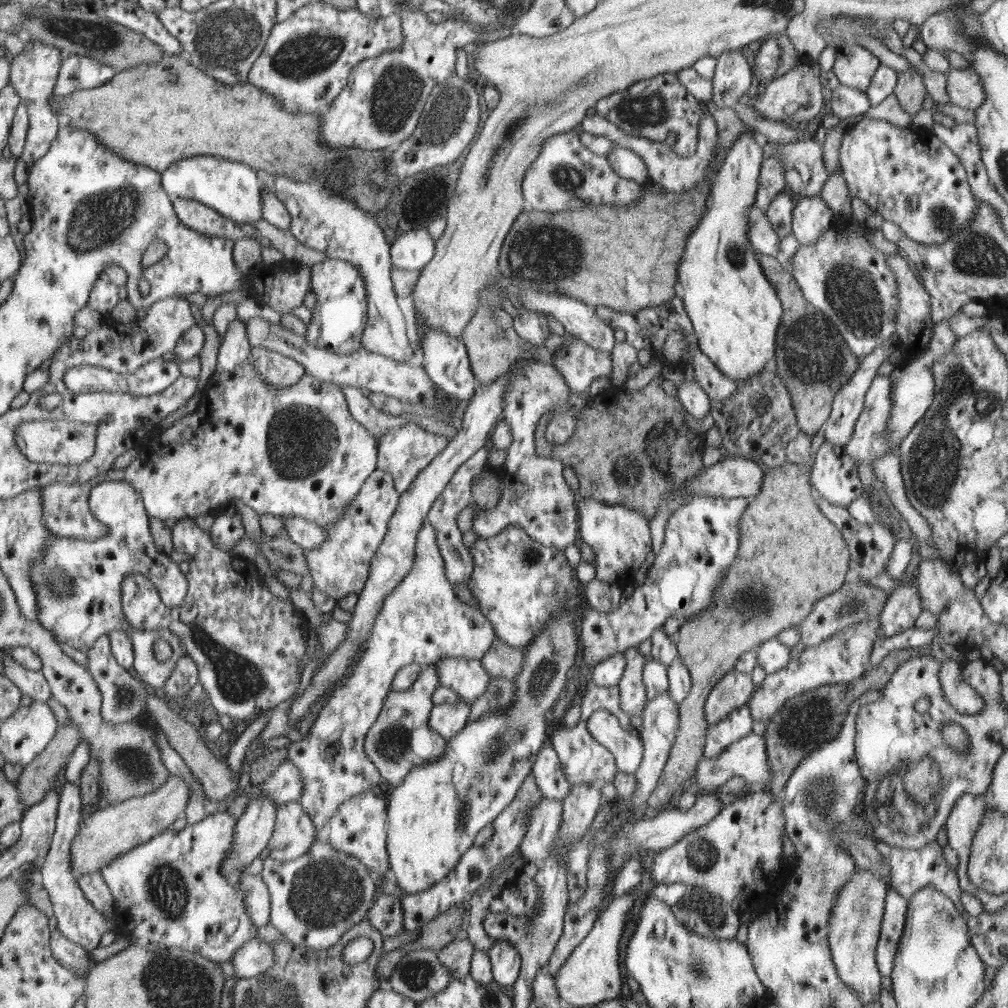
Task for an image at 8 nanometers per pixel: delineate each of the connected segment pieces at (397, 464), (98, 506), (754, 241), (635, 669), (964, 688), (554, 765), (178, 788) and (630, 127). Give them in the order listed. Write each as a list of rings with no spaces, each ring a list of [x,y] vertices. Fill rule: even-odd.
[[[408,419],[404,425],[384,431],[378,440],[380,440],[378,442],[378,469],[391,473],[400,494],[412,486],[416,478],[419,478],[420,471],[424,470],[450,442],[448,437],[427,432],[424,426],[420,427]]]
[[[112,480],[100,483],[91,491],[90,509],[107,526],[107,535],[104,538],[80,540],[54,536],[48,540],[47,548],[44,550],[44,558],[40,558],[32,564],[30,576],[32,583],[35,584],[36,596],[38,596],[39,601],[38,622],[45,629],[54,632],[53,636],[60,643],[65,642],[83,653],[87,652],[100,636],[106,635],[110,631],[124,630],[135,644],[134,670],[136,670],[136,674],[150,689],[159,691],[168,678],[171,678],[172,671],[175,670],[174,665],[177,663],[176,659],[186,654],[185,648],[181,644],[180,638],[173,634],[169,628],[162,629],[160,633],[145,633],[144,630],[134,627],[126,620],[121,603],[122,582],[130,574],[131,576],[134,573],[143,574],[153,582],[164,604],[173,607],[183,604],[189,586],[187,577],[180,570],[179,564],[172,561],[169,555],[156,547],[149,528],[150,515],[143,497],[128,481]],[[158,639],[166,640],[168,646],[175,650],[175,656],[158,661],[154,653],[154,644]]]
[[[752,203],[751,222],[749,222],[750,232],[748,238],[755,252],[760,252],[765,256],[775,256],[779,250],[780,238],[776,235],[772,225],[767,220],[767,216],[762,209]]]
[[[638,647],[628,648],[624,653],[627,659],[626,670],[617,686],[620,688],[620,708],[629,716],[639,716],[647,702],[647,688],[643,681],[643,668],[647,657]]]
[[[944,660],[941,666],[940,685],[952,707],[959,714],[980,713],[984,708],[984,697],[962,679],[962,666],[952,660]]]
[[[549,743],[538,753],[530,775],[539,786],[544,799],[562,801],[571,793],[572,787],[566,778],[562,762]]]
[[[171,775],[163,787],[147,796],[135,797],[122,803],[100,808],[91,818],[79,825],[78,834],[71,844],[71,870],[80,874],[102,871],[119,855],[132,851],[140,844],[147,843],[156,835],[169,830],[178,814],[184,812],[188,803],[187,783]]]
[[[665,72],[654,76],[648,80],[641,80],[628,87],[625,91],[621,91],[600,99],[596,104],[596,113],[605,116],[626,132],[630,136],[648,138],[652,143],[664,142],[668,136],[675,136],[676,140],[671,146],[672,150],[683,157],[690,157],[695,154],[698,144],[698,128],[704,116],[706,105],[692,95],[680,81],[678,81],[678,73]]]

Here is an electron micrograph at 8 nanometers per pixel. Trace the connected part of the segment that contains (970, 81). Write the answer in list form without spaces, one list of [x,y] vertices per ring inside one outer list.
[[[951,68],[947,73],[946,92],[952,103],[964,109],[976,110],[984,101],[982,80],[972,68]]]

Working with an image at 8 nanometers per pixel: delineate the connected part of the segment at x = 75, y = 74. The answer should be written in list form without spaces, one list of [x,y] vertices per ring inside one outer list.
[[[77,54],[68,55],[63,59],[59,82],[56,83],[51,96],[58,96],[62,100],[64,96],[74,95],[77,91],[98,88],[116,74],[118,71],[113,66],[104,64],[99,59]]]

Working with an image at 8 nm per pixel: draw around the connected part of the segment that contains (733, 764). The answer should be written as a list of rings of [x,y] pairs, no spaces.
[[[752,734],[744,739],[727,747],[725,752],[718,756],[718,759],[708,759],[703,757],[700,760],[699,767],[695,770],[696,786],[699,795],[704,791],[720,791],[722,785],[725,785],[732,777],[741,777],[746,784],[754,786],[757,790],[762,790],[771,784],[773,774],[767,760],[767,749],[765,739],[763,737]]]

